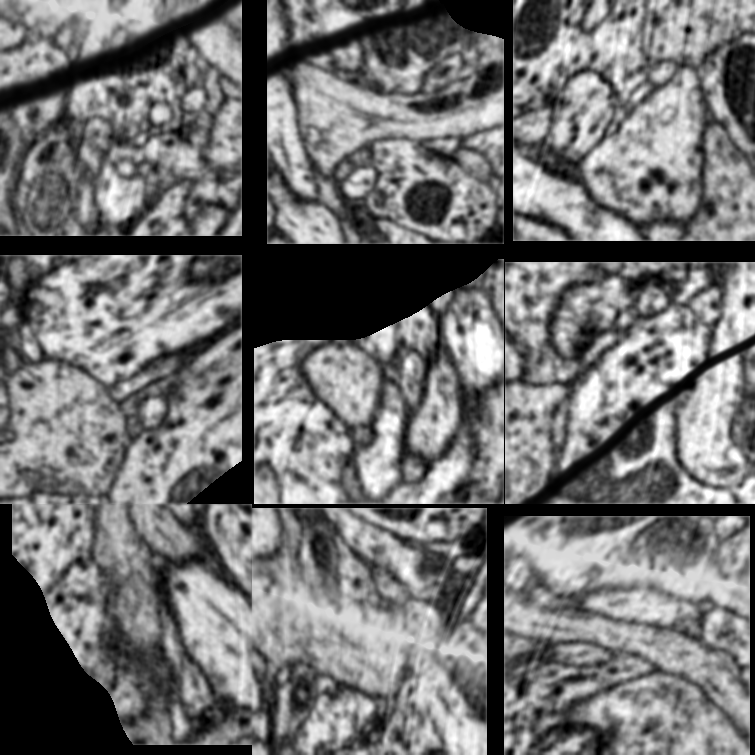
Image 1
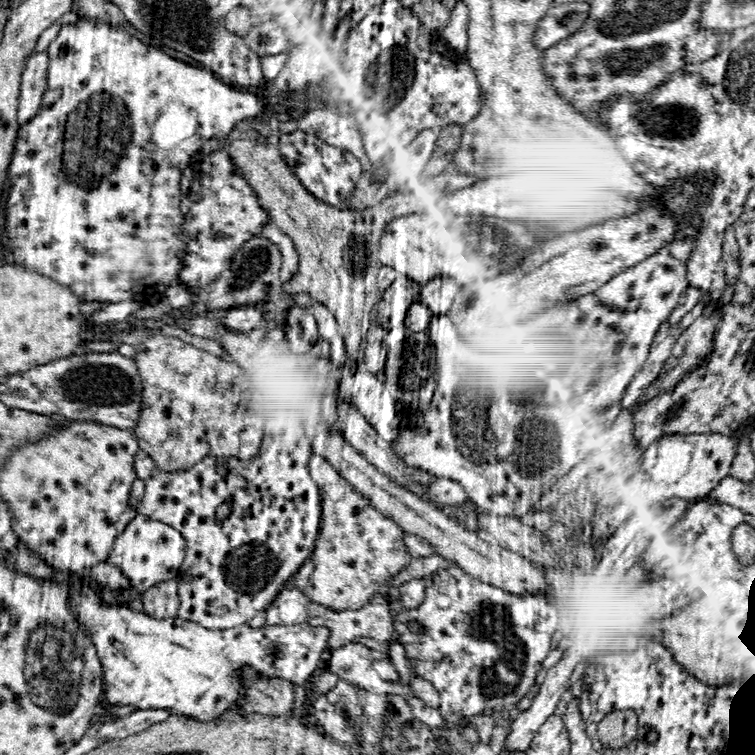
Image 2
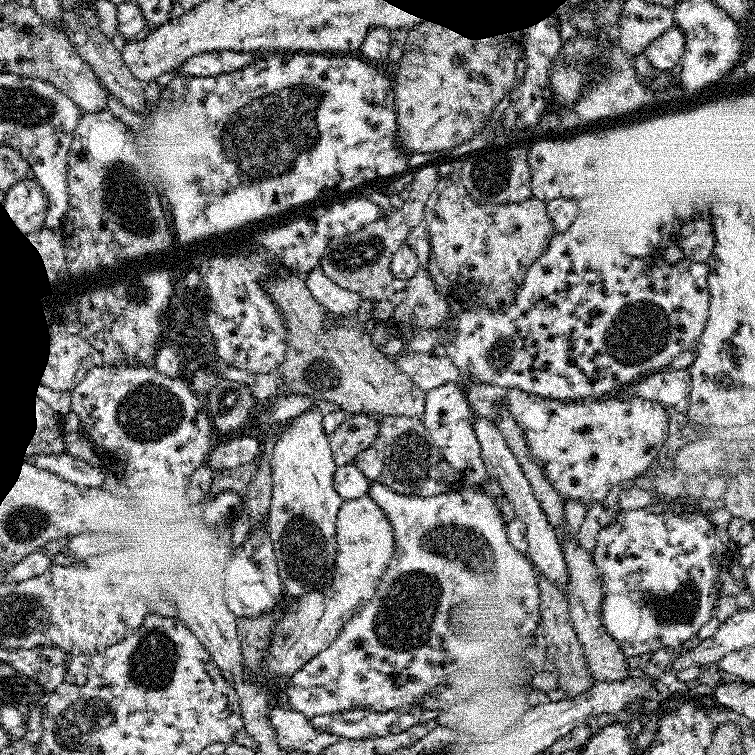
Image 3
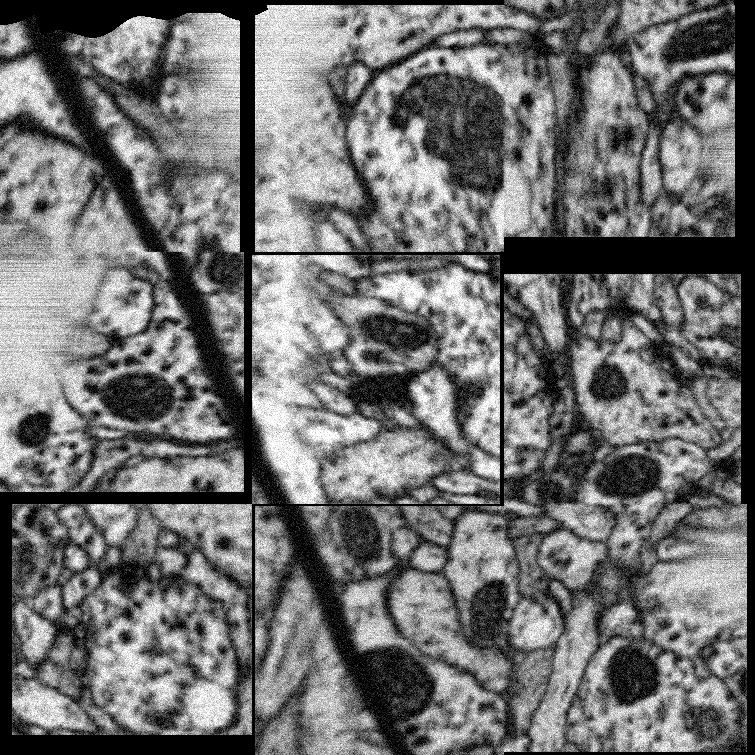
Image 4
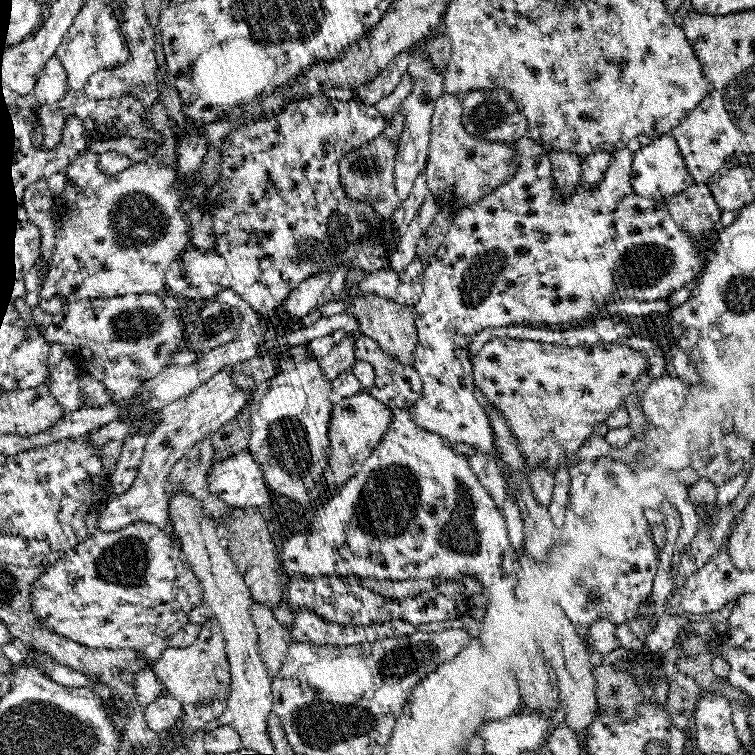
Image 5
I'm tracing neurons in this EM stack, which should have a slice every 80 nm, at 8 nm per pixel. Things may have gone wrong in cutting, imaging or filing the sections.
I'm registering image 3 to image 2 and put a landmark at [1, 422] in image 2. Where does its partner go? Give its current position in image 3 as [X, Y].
[567, 89]

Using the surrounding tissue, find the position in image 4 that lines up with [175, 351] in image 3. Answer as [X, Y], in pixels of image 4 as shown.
[587, 435]

